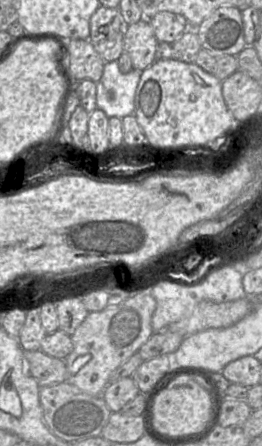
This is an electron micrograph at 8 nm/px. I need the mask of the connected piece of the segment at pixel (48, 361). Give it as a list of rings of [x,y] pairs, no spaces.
[[[42,350],[25,352],[28,372],[40,387],[51,386],[67,380],[65,361],[54,358]]]

